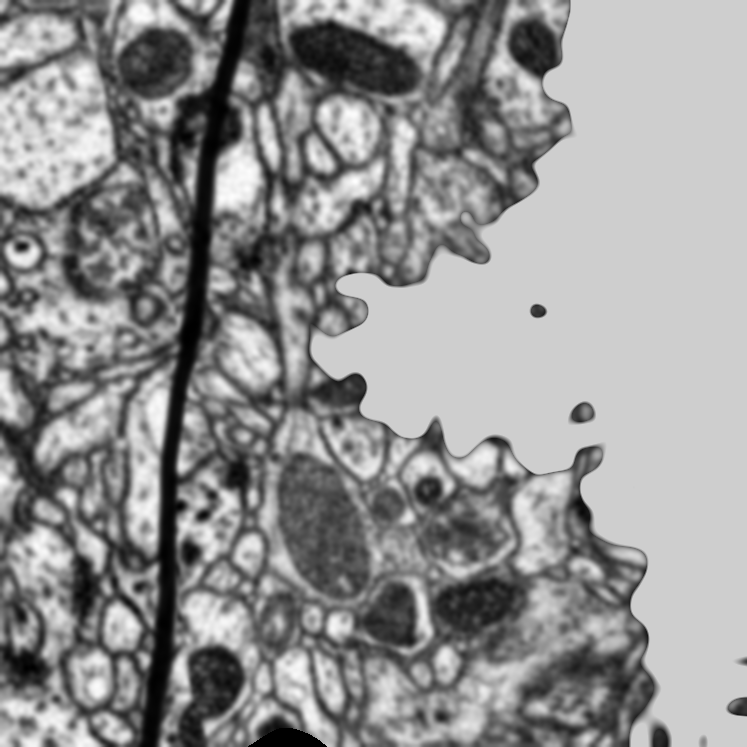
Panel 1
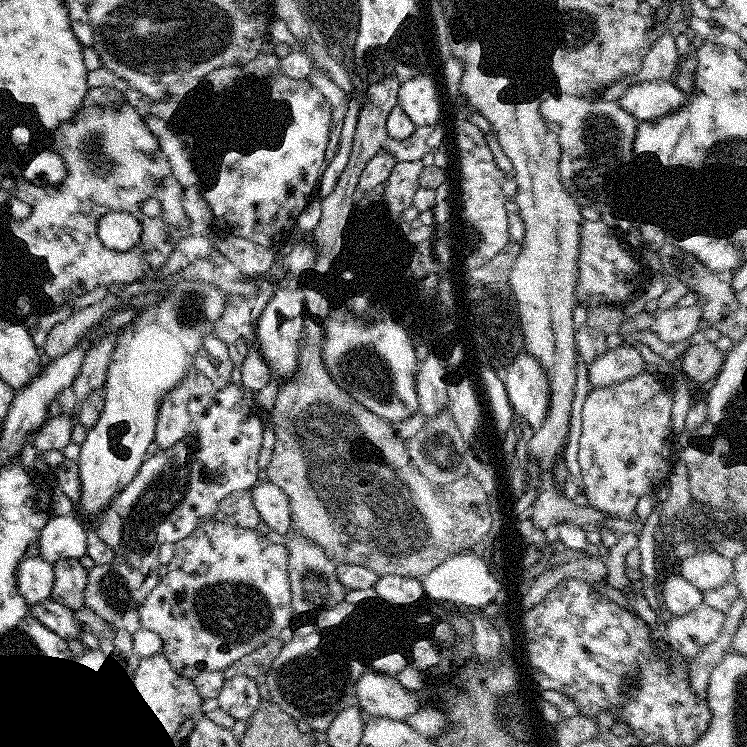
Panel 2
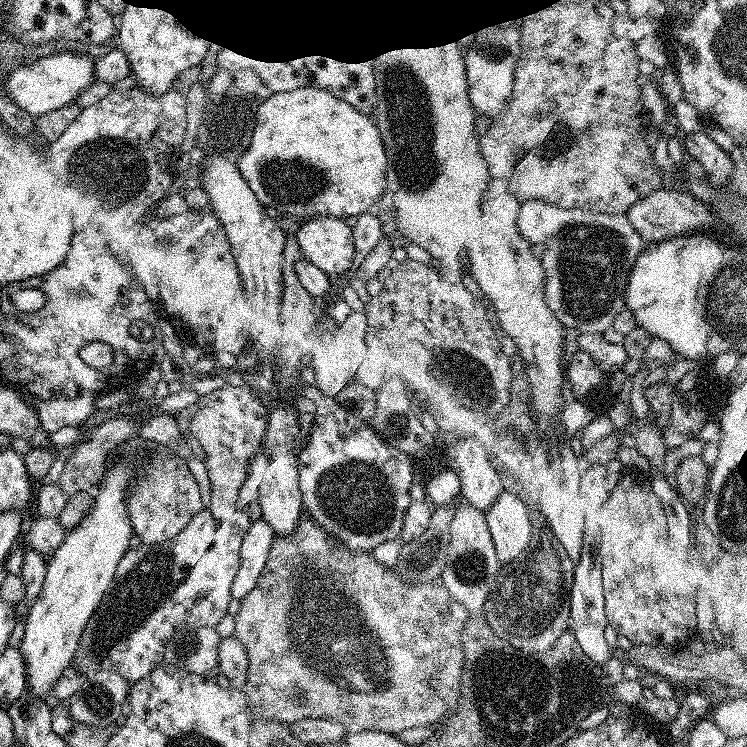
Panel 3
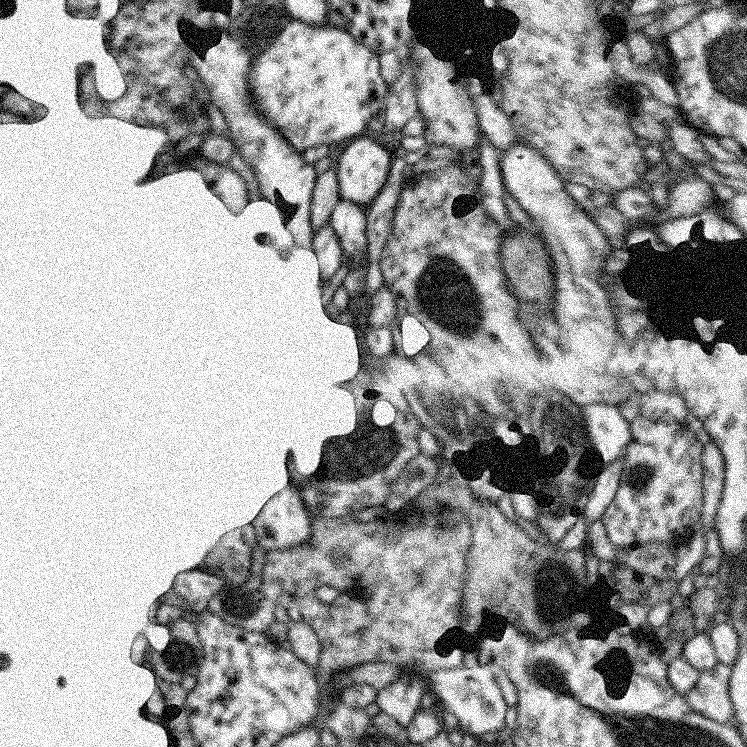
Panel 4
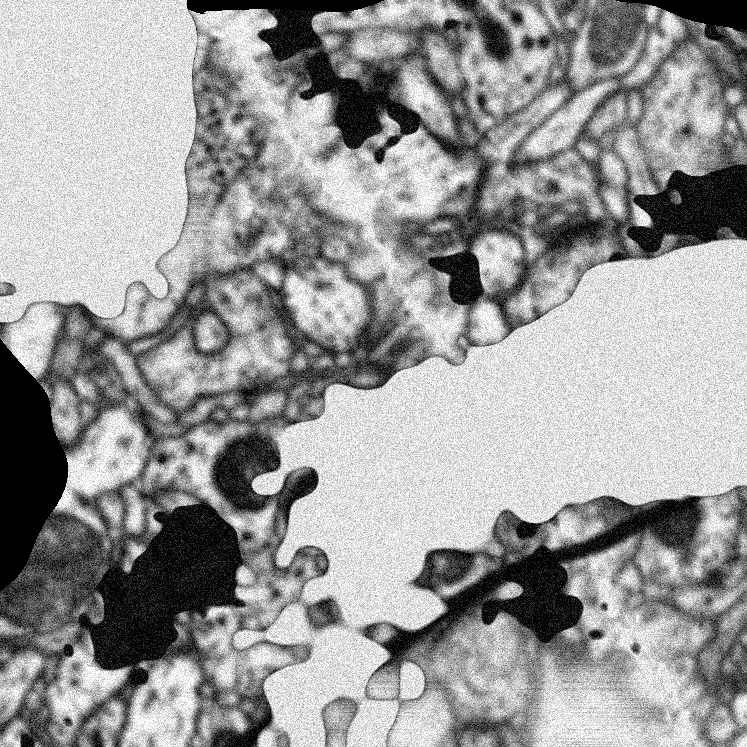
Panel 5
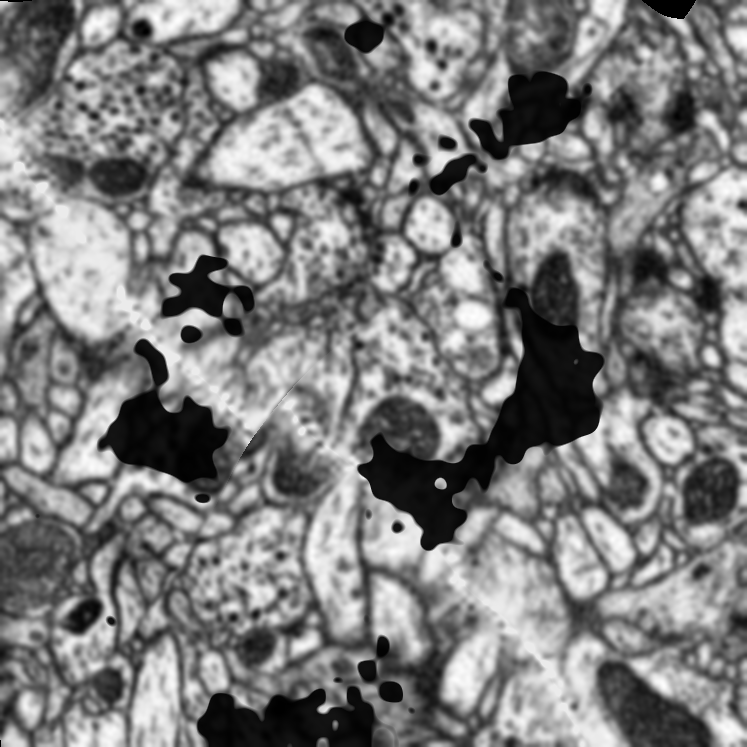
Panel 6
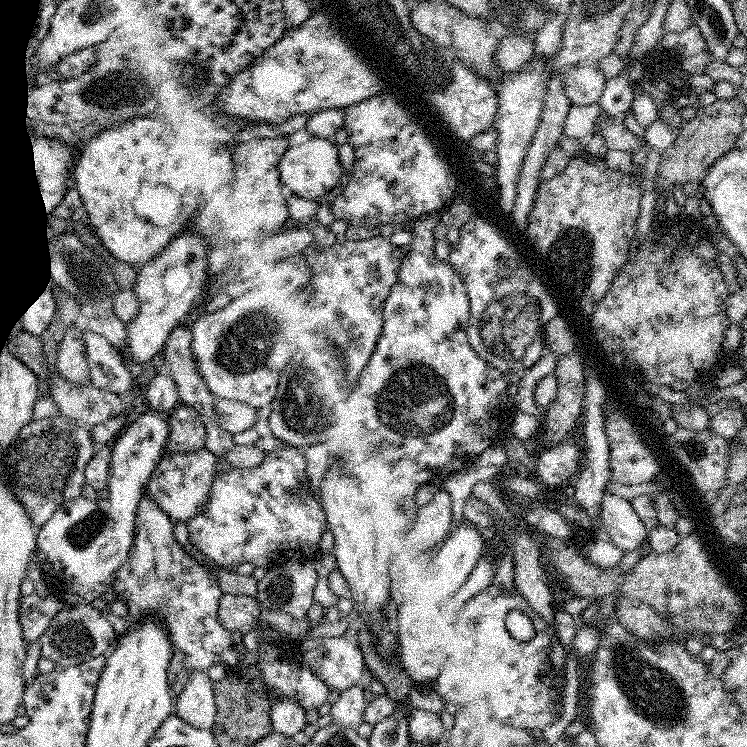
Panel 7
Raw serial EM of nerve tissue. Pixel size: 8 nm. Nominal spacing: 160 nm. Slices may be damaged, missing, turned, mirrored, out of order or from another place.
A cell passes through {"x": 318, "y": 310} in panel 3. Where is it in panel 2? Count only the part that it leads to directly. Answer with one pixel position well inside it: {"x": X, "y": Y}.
{"x": 379, "y": 167}

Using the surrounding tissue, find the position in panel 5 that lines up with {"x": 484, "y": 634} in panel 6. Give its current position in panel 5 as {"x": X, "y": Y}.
{"x": 446, "y": 665}

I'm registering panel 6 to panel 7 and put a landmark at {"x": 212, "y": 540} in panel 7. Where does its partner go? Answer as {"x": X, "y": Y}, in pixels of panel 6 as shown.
{"x": 208, "y": 603}

